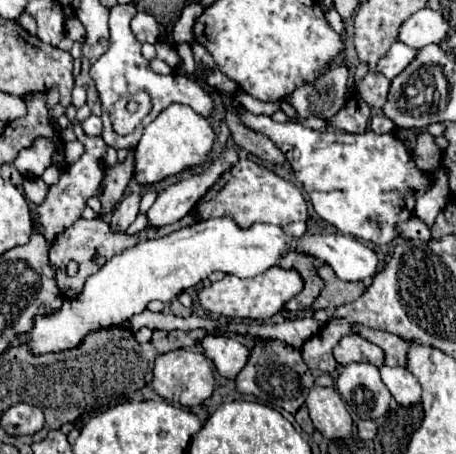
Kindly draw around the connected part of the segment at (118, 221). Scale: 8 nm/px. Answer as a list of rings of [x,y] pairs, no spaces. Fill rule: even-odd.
[[[129,195],[129,197],[123,197],[113,213],[111,213],[111,229],[113,233],[125,233],[125,229],[135,221],[137,213],[139,213],[139,201],[141,201],[141,195]]]

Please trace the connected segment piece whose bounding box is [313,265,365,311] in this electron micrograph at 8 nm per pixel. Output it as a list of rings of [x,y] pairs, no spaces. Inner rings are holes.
[[[321,265],[319,267],[319,275],[325,281],[325,289],[321,291],[321,295],[315,299],[313,303],[313,311],[317,309],[325,309],[325,311],[333,311],[335,307],[343,305],[343,303],[351,303],[355,301],[359,295],[365,293],[365,283],[357,281],[357,283],[347,283],[341,281],[333,269],[329,269],[329,265]]]

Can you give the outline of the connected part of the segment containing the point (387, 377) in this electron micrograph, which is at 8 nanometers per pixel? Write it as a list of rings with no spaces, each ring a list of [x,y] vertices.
[[[381,367],[381,379],[399,405],[415,405],[421,401],[421,385],[403,367]]]

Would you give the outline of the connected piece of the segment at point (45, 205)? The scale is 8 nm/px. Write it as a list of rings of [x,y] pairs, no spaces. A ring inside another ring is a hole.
[[[73,123],[73,131],[77,135],[77,141],[85,145],[85,153],[81,155],[81,159],[73,165],[69,165],[69,169],[65,173],[61,173],[61,179],[57,185],[49,187],[49,193],[47,193],[47,199],[37,205],[35,213],[37,213],[37,233],[45,235],[45,239],[51,243],[59,233],[63,233],[63,229],[67,229],[69,225],[73,225],[79,217],[81,217],[81,211],[87,207],[87,199],[89,197],[97,197],[101,187],[103,187],[103,169],[101,169],[101,161],[103,161],[103,155],[107,151],[107,145],[105,141],[101,141],[101,137],[89,137],[79,123]]]

